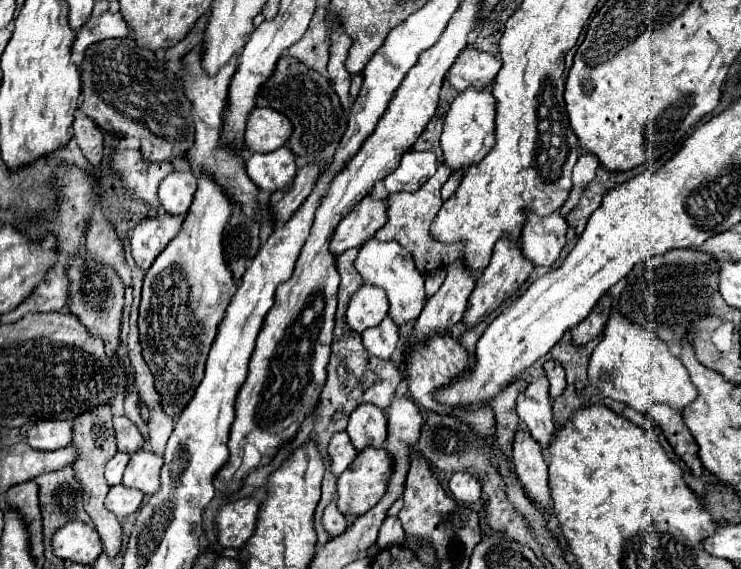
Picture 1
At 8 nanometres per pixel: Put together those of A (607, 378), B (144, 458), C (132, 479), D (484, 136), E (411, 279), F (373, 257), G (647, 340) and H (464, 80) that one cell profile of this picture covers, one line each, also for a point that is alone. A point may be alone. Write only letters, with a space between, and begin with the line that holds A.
A G
B C
D
E F
H

